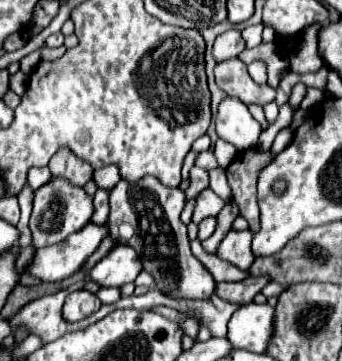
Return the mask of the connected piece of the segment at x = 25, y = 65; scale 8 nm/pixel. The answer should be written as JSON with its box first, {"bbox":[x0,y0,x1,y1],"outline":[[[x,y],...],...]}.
{"bbox":[20,51,40,75],"outline":[[[32,51],[30,55],[26,55],[26,57],[20,61],[20,69],[22,69],[26,75],[30,75],[38,61],[40,61],[40,51]]]}

